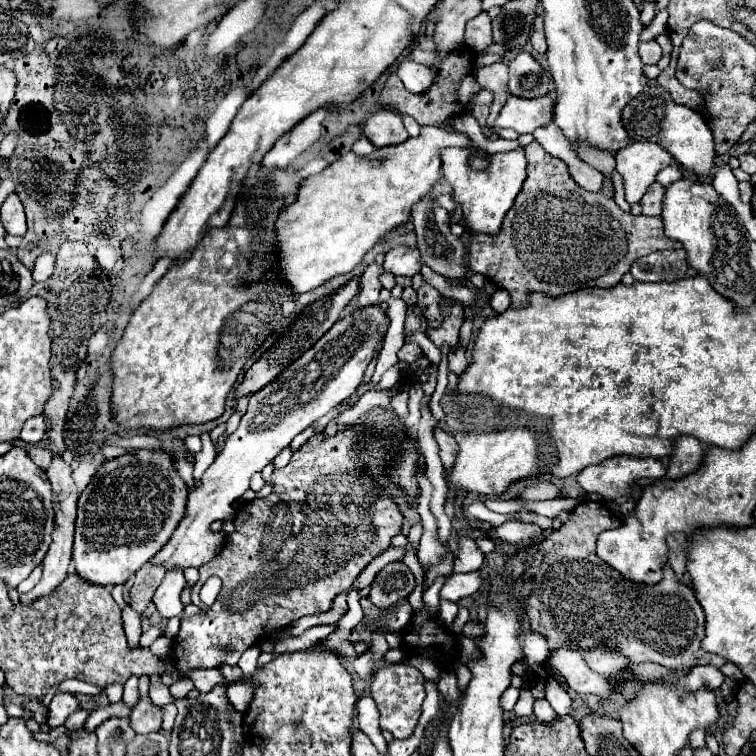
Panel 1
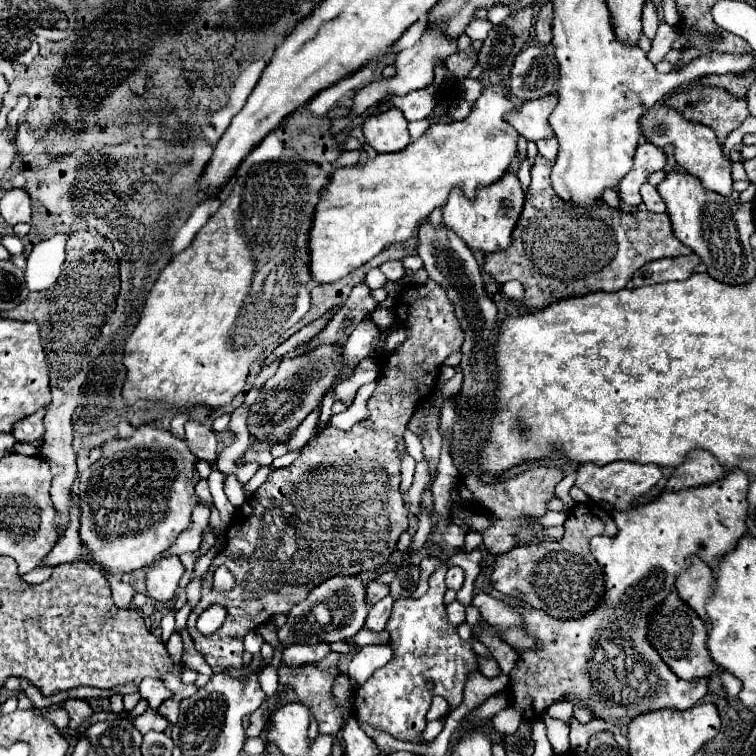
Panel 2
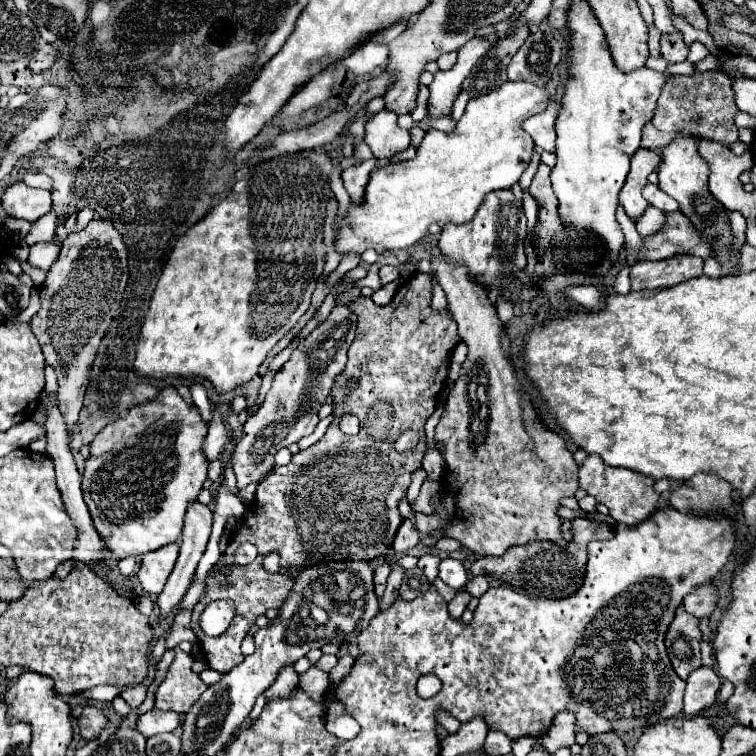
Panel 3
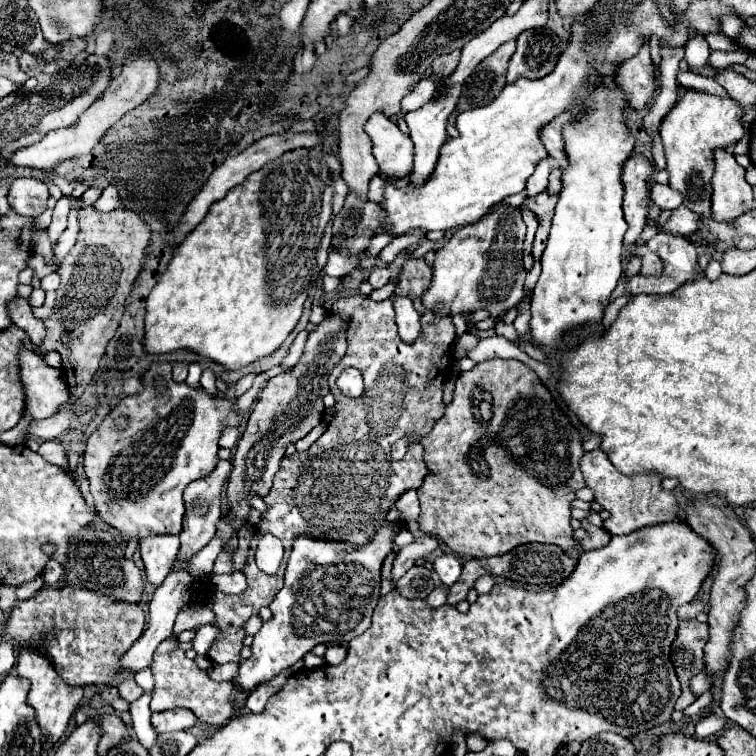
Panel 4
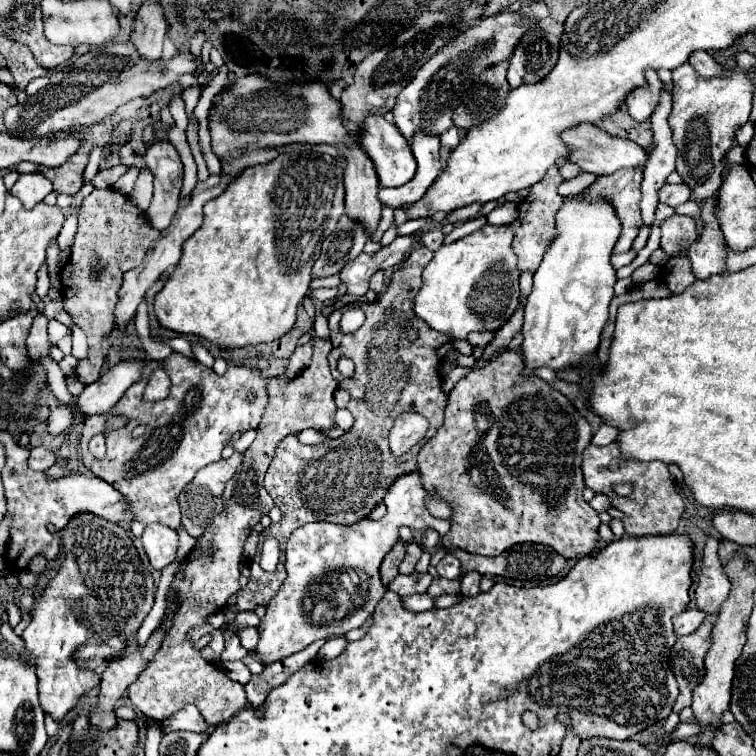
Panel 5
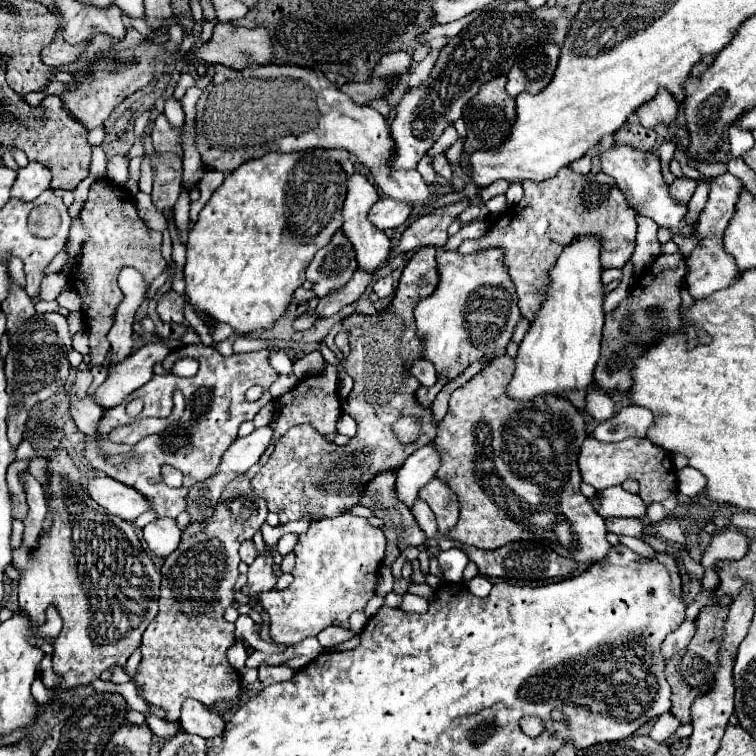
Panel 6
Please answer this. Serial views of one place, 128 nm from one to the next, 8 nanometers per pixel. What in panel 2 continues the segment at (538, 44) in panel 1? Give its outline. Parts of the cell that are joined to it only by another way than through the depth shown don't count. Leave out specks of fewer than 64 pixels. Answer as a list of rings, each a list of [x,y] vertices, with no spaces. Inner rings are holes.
[[[546,2],[538,14],[538,22],[536,22],[536,36],[540,40],[540,44],[550,44],[552,42],[552,2]]]

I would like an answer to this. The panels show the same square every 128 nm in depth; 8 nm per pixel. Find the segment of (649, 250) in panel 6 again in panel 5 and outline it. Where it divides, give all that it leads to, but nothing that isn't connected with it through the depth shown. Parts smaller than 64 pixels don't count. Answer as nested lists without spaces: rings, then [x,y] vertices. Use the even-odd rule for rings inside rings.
[[[664,90],[660,104],[654,110],[650,120],[656,148],[648,156],[648,162],[644,166],[644,180],[642,180],[640,212],[642,212],[642,222],[648,228],[652,228],[654,212],[656,212],[656,206],[660,204],[658,192],[666,184],[666,178],[676,164],[676,144],[672,144],[672,130],[668,128],[670,110],[672,110],[672,96]]]

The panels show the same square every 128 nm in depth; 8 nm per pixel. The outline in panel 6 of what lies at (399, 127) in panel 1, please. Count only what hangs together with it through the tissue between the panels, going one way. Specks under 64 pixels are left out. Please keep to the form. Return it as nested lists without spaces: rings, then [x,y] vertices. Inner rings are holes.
[[[220,64],[214,66],[216,76],[204,88],[196,104],[194,142],[202,156],[202,164],[222,174],[230,174],[240,164],[262,158],[270,150],[298,152],[308,148],[344,148],[370,168],[376,184],[386,196],[406,202],[412,208],[426,206],[432,192],[420,172],[392,172],[388,168],[394,142],[382,114],[356,104],[320,70],[312,72],[300,68],[300,78],[294,78],[296,72],[298,70],[292,66],[276,64],[252,64],[244,70],[232,70]]]

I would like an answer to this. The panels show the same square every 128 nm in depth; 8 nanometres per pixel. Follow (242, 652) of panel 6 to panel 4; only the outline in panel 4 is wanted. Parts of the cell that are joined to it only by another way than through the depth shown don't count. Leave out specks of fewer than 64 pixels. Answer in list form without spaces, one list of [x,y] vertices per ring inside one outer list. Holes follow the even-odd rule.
[[[252,558],[246,562],[244,574],[246,574],[246,580],[248,580],[248,588],[246,588],[242,594],[230,596],[230,594],[222,594],[222,592],[212,592],[212,594],[208,596],[208,606],[210,606],[210,608],[214,610],[214,614],[216,614],[216,622],[214,622],[214,624],[220,628],[220,634],[218,634],[216,642],[214,642],[212,648],[208,650],[208,656],[210,656],[216,664],[240,662],[242,640],[244,640],[244,636],[246,636],[244,630],[242,630],[244,622],[246,622],[250,616],[258,614],[258,610],[260,610],[262,606],[268,606],[268,604],[272,602],[272,598],[276,596],[276,592],[278,592],[278,590],[282,588],[282,584],[284,584],[282,572],[278,572],[278,574],[274,574],[274,576],[268,576],[268,574],[264,574],[262,570],[256,568],[256,564],[254,564]]]

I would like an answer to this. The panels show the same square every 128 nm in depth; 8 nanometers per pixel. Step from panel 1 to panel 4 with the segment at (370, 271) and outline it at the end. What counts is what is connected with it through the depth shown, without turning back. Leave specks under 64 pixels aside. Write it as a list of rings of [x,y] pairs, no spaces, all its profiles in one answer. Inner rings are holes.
[[[336,316],[324,318],[316,330],[308,336],[308,342],[304,346],[304,354],[300,362],[294,366],[290,374],[274,376],[268,380],[268,384],[258,394],[252,414],[248,418],[244,436],[240,438],[236,446],[236,454],[232,458],[232,472],[226,484],[226,498],[230,504],[228,518],[220,520],[216,524],[216,536],[222,540],[222,552],[218,554],[212,572],[214,574],[232,574],[236,572],[232,566],[234,552],[228,552],[226,544],[234,538],[238,538],[238,528],[244,526],[248,520],[248,514],[252,510],[248,502],[248,494],[254,492],[260,498],[264,498],[272,488],[272,478],[280,468],[280,460],[286,452],[286,446],[290,442],[296,442],[298,438],[304,438],[314,426],[322,422],[324,416],[324,402],[322,398],[330,392],[328,388],[328,372],[334,368],[334,364],[346,354],[346,322]]]

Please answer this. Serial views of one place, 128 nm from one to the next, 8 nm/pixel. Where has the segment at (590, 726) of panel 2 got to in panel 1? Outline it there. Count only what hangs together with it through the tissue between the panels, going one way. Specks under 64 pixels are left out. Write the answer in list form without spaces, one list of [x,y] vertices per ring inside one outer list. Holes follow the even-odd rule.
[[[547,677],[545,698],[548,700],[558,716],[568,715],[572,705],[572,699],[560,684],[552,677]]]

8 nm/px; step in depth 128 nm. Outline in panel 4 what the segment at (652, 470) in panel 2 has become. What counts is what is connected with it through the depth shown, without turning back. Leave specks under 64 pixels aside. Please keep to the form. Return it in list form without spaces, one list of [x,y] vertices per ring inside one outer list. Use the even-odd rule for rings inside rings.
[[[600,448],[586,452],[582,456],[580,470],[584,474],[586,486],[592,488],[594,492],[594,500],[602,504],[604,510],[610,512],[610,518],[604,522],[604,530],[608,530],[610,534],[630,534],[646,526],[656,526],[656,524],[678,520],[678,500],[674,492],[662,488],[664,476],[654,474],[654,472],[626,476],[612,466],[606,452]]]

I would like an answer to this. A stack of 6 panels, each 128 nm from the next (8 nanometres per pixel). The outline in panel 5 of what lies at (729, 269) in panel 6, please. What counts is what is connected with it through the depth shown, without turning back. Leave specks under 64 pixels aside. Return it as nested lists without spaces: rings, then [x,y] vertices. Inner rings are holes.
[[[718,192],[704,200],[700,204],[700,216],[704,220],[702,232],[696,242],[692,242],[688,250],[688,260],[692,264],[692,272],[698,280],[706,280],[714,274],[726,272],[726,258],[728,258],[728,248],[724,244],[724,236],[720,232],[718,224]]]

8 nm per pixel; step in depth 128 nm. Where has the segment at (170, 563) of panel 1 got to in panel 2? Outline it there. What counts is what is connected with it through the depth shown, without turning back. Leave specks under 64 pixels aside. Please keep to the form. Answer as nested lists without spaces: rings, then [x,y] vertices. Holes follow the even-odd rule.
[[[320,346],[318,350],[306,354],[306,356],[296,356],[296,358],[284,358],[276,374],[266,380],[258,400],[254,402],[250,416],[248,416],[248,426],[258,442],[268,442],[274,440],[286,442],[290,434],[296,430],[296,426],[320,404],[322,396],[336,384],[338,376],[342,374],[342,350],[332,348],[332,346]]]

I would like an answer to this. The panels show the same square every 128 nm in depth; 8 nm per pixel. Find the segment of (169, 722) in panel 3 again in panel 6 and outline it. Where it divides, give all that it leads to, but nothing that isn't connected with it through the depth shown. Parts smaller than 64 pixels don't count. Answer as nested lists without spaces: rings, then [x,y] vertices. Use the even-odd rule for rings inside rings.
[[[186,700],[182,704],[180,724],[188,734],[196,734],[202,738],[216,738],[222,736],[226,728],[226,720],[220,714],[212,714],[204,708],[204,704],[196,700]]]

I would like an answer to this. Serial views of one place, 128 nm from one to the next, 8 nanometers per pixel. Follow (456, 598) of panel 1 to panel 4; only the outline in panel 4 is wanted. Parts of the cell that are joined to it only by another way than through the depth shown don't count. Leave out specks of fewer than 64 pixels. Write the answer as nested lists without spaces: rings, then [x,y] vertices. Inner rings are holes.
[[[442,554],[434,560],[434,570],[440,580],[450,586],[460,578],[460,560],[454,554]]]

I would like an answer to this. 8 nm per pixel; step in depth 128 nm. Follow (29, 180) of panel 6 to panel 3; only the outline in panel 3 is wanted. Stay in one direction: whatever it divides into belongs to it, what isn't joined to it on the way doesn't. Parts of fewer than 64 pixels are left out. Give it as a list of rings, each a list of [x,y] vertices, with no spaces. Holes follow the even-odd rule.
[[[16,182],[6,188],[2,196],[2,208],[14,218],[24,218],[28,222],[38,220],[50,212],[50,192],[42,188],[30,188],[24,182]]]

